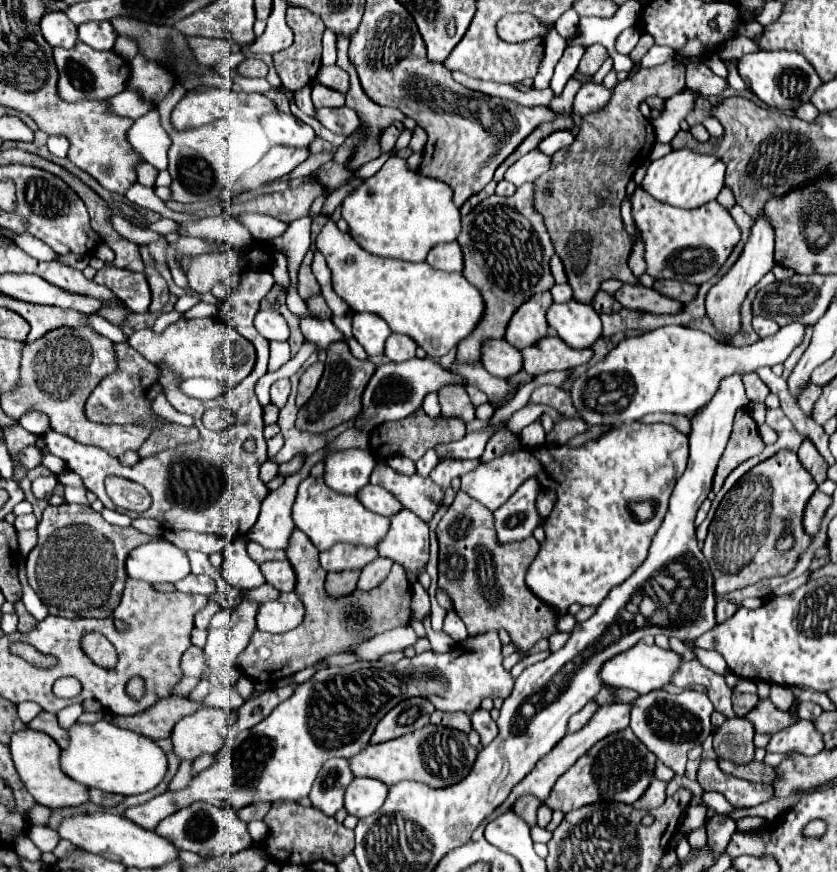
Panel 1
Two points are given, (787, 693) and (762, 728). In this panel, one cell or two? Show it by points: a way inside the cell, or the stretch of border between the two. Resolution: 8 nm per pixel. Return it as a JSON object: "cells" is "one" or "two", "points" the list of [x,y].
{"cells":"two","points":[[768,699],[771,700],[771,702],[779,710],[789,711]]}

